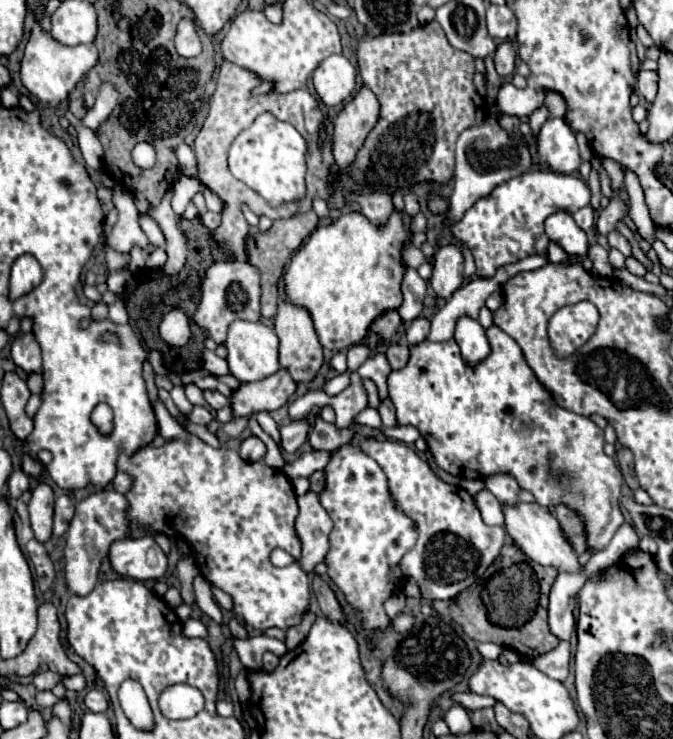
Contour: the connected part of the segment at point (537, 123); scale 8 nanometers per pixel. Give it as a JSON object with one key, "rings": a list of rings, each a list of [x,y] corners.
{"rings":[[[546,104],[538,106],[538,108],[532,112],[532,116],[530,116],[530,126],[532,126],[532,132],[534,132],[534,136],[538,134],[540,126],[544,124],[544,120],[546,120],[548,116],[550,116],[550,110],[548,110],[548,106],[546,106]]]}

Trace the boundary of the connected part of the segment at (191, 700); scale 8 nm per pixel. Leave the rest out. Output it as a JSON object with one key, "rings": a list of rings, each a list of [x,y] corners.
{"rings":[[[172,684],[160,694],[160,710],[170,720],[192,718],[204,708],[198,688],[188,684]]]}

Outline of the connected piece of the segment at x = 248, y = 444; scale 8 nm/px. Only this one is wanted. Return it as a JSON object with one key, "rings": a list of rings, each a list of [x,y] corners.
{"rings":[[[248,436],[248,438],[242,442],[242,446],[240,446],[240,456],[242,456],[244,460],[258,462],[258,460],[264,458],[264,454],[266,454],[266,444],[264,444],[260,438],[256,438],[256,436]]]}

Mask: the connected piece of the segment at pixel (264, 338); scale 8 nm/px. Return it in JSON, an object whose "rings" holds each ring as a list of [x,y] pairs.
{"rings":[[[236,320],[228,328],[228,340],[224,342],[228,348],[228,366],[230,374],[234,374],[240,382],[256,382],[272,376],[274,372],[280,370],[278,364],[278,336],[272,328],[264,326],[262,322],[246,322],[246,320]]]}

